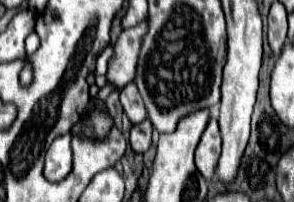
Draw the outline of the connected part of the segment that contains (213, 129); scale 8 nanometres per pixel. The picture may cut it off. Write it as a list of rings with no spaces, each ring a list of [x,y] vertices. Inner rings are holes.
[[[209,119],[209,125],[203,131],[201,141],[197,145],[197,151],[195,151],[195,165],[207,181],[211,181],[211,177],[215,173],[219,155],[221,155],[219,125],[217,125],[217,119]]]

